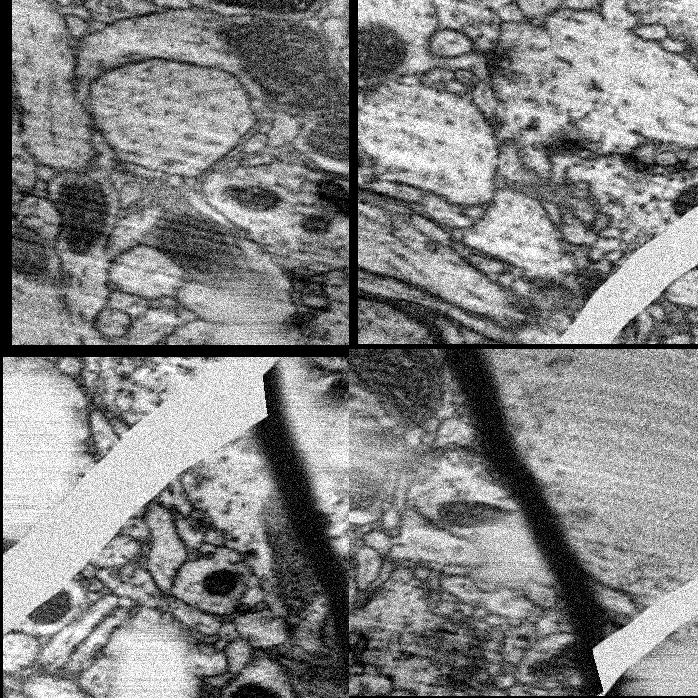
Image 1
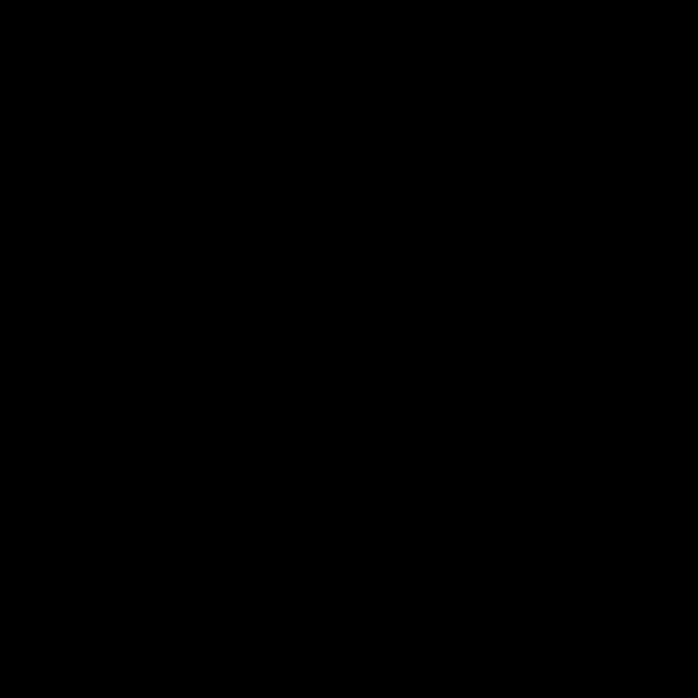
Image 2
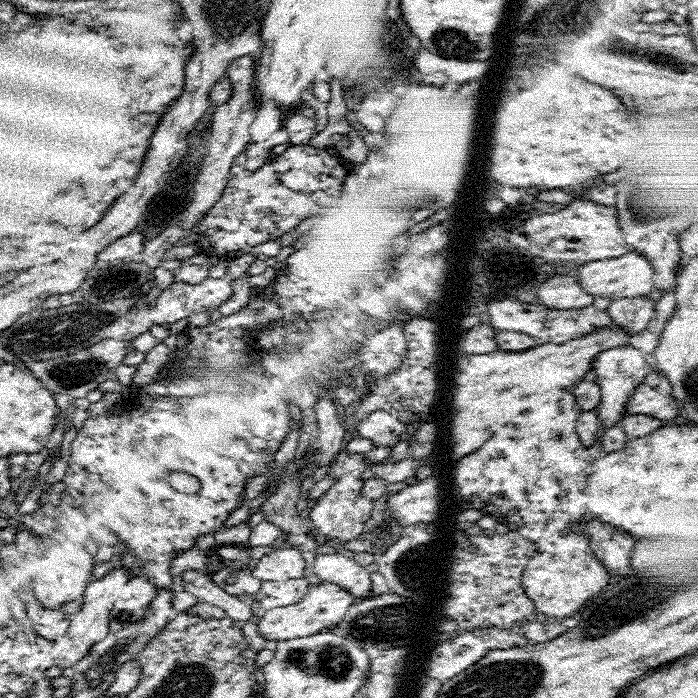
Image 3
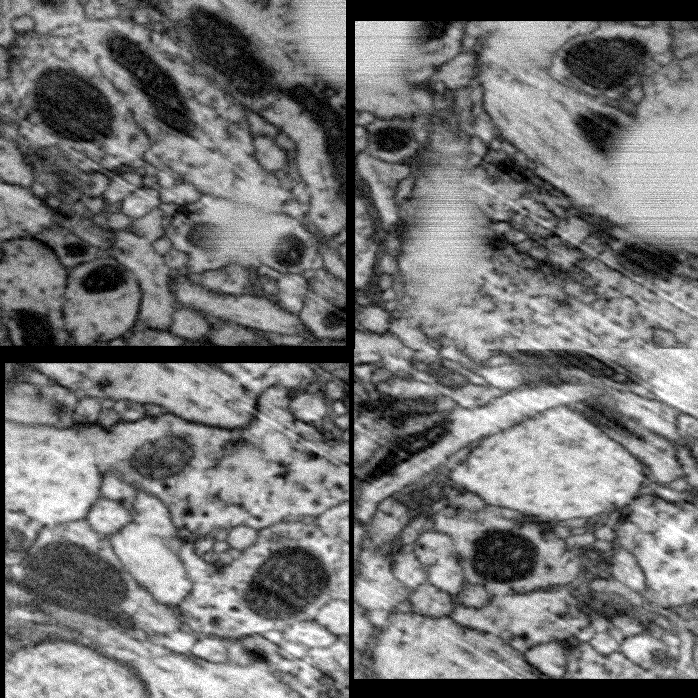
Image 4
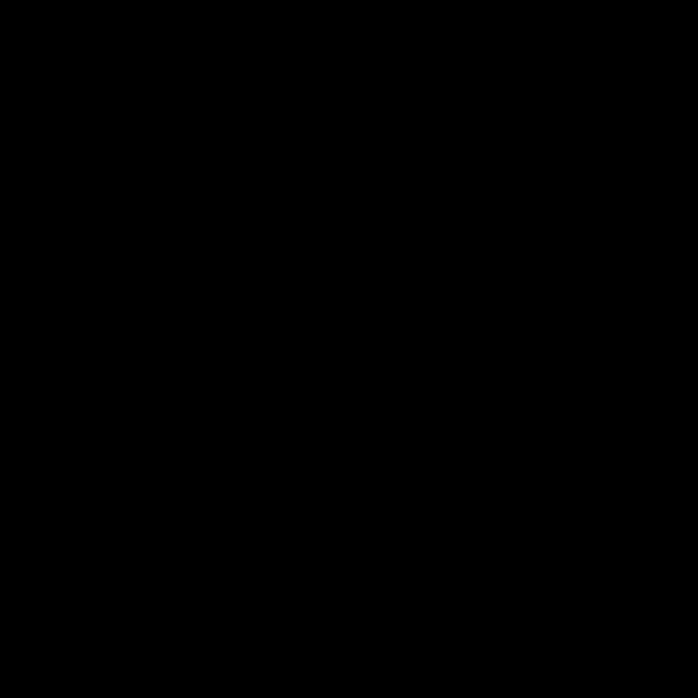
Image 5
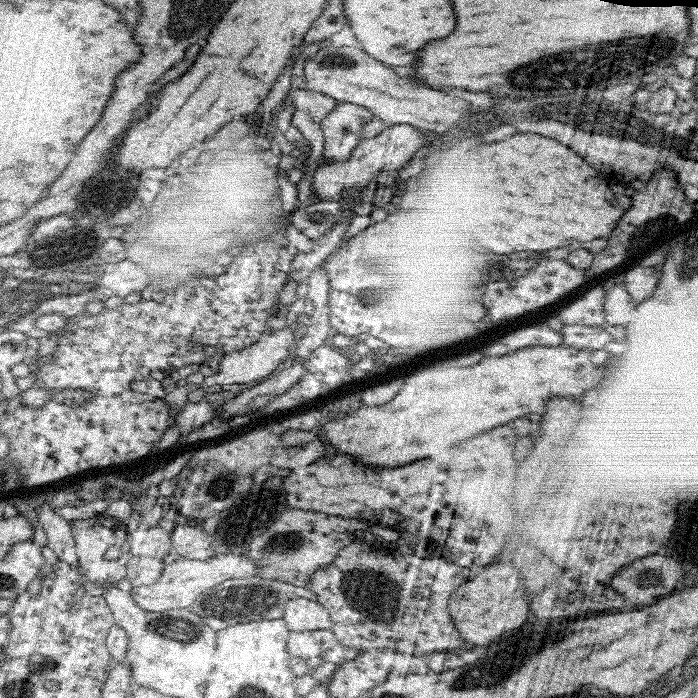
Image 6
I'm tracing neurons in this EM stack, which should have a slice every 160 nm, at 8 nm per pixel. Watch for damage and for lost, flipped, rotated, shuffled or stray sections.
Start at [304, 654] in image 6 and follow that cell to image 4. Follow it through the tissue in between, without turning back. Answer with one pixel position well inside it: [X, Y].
[309, 634]

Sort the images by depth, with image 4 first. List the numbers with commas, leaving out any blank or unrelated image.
4, 6, 3, 1

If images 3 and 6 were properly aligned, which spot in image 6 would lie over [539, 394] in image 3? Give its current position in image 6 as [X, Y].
[478, 422]

